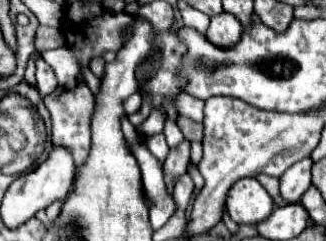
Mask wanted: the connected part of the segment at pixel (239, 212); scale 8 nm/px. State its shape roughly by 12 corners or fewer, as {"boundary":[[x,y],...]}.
{"boundary":[[255,178],[227,194],[237,224],[267,220],[275,204]]}

